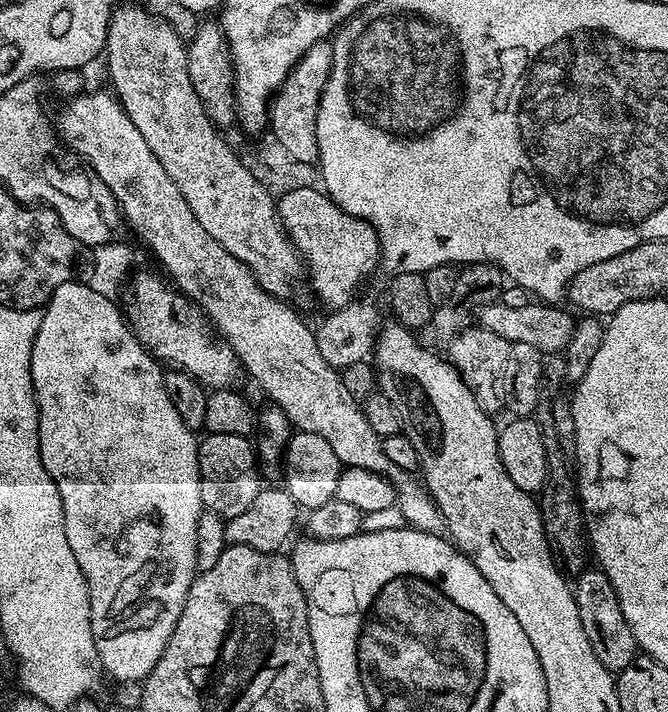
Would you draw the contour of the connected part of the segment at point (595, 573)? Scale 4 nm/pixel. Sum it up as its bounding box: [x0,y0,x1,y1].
[574,566,638,674]

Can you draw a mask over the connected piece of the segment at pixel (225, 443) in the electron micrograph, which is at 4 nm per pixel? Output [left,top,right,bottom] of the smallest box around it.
[199,432,262,521]

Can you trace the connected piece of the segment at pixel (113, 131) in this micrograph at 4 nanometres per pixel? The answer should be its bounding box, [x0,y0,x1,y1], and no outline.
[54,90,446,533]

